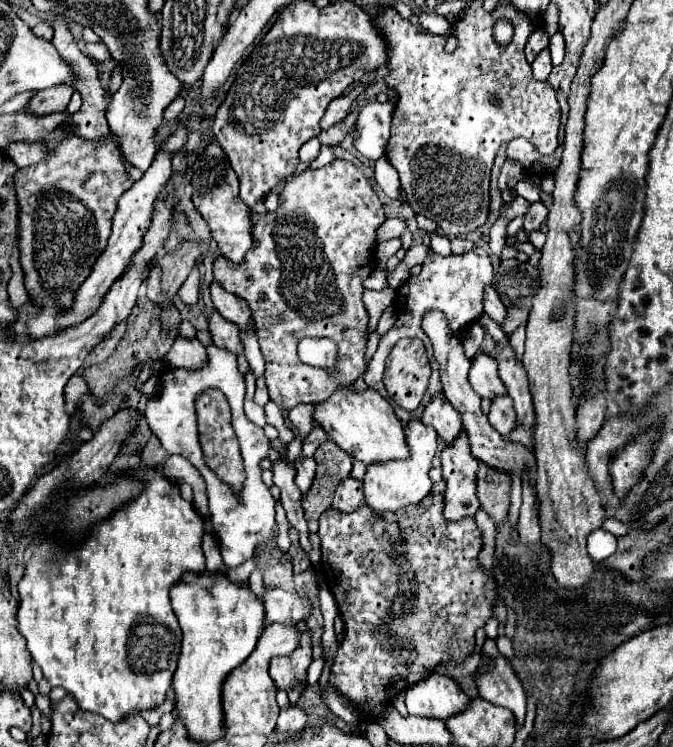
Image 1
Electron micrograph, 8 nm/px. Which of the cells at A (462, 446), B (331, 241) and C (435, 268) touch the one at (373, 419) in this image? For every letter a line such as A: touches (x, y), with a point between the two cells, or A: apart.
A: apart
B: touches (332, 394)
C: touches (377, 391)

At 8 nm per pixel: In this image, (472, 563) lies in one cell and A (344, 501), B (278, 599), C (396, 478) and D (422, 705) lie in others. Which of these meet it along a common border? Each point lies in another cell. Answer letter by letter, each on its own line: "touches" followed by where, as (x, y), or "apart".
A: touches (344, 512)
B: apart
C: touches (397, 509)
D: touches (419, 681)

